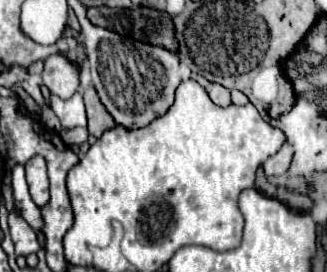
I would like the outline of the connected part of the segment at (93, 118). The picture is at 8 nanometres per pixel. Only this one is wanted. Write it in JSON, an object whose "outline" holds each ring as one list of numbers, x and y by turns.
{"outline":[[87,88,83,92,85,108,87,108,87,120,89,120,89,134,99,138,103,132,115,128,115,120,109,116,105,106,99,102,99,96,95,88]]}

